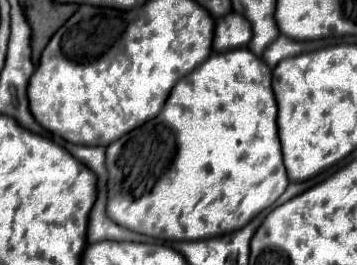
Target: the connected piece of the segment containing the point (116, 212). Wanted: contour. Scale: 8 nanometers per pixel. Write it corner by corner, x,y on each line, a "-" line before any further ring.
245,47
223,51
223,53
211,53
211,57
203,65
199,65
193,73
189,73
175,85
163,111
155,119
147,121
145,125
137,127
135,131
123,135
121,139
113,141
107,147
107,169
109,169
109,185
107,185
109,217
115,223
119,223
131,231
137,231
137,233
143,233
149,237
157,237
157,239
167,239
167,241
187,241
187,239
195,241
195,239
217,237
217,235
241,229
243,225
247,225
247,221
251,221
263,209
273,205
279,199
279,195
285,191
285,187
289,185
287,171
285,171
283,157
281,157
281,143
279,143
279,135
277,135
277,101
275,101
275,93
271,87
271,69
267,67
267,63
263,59
255,57

